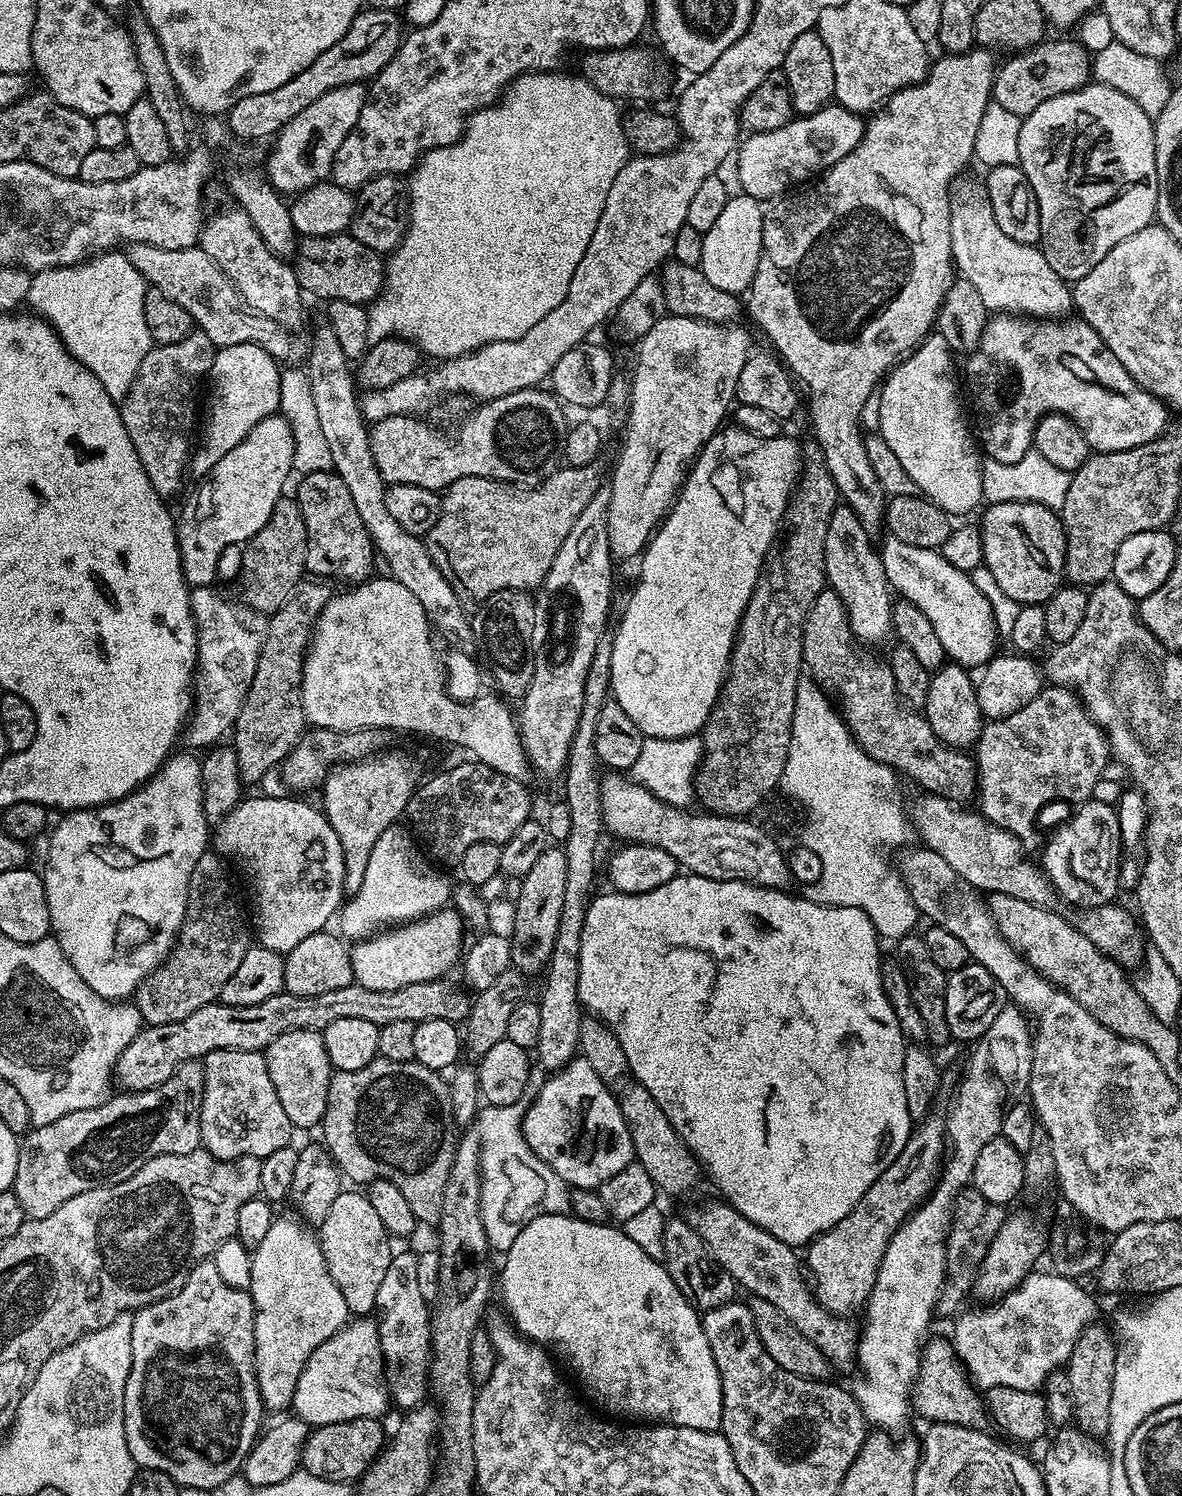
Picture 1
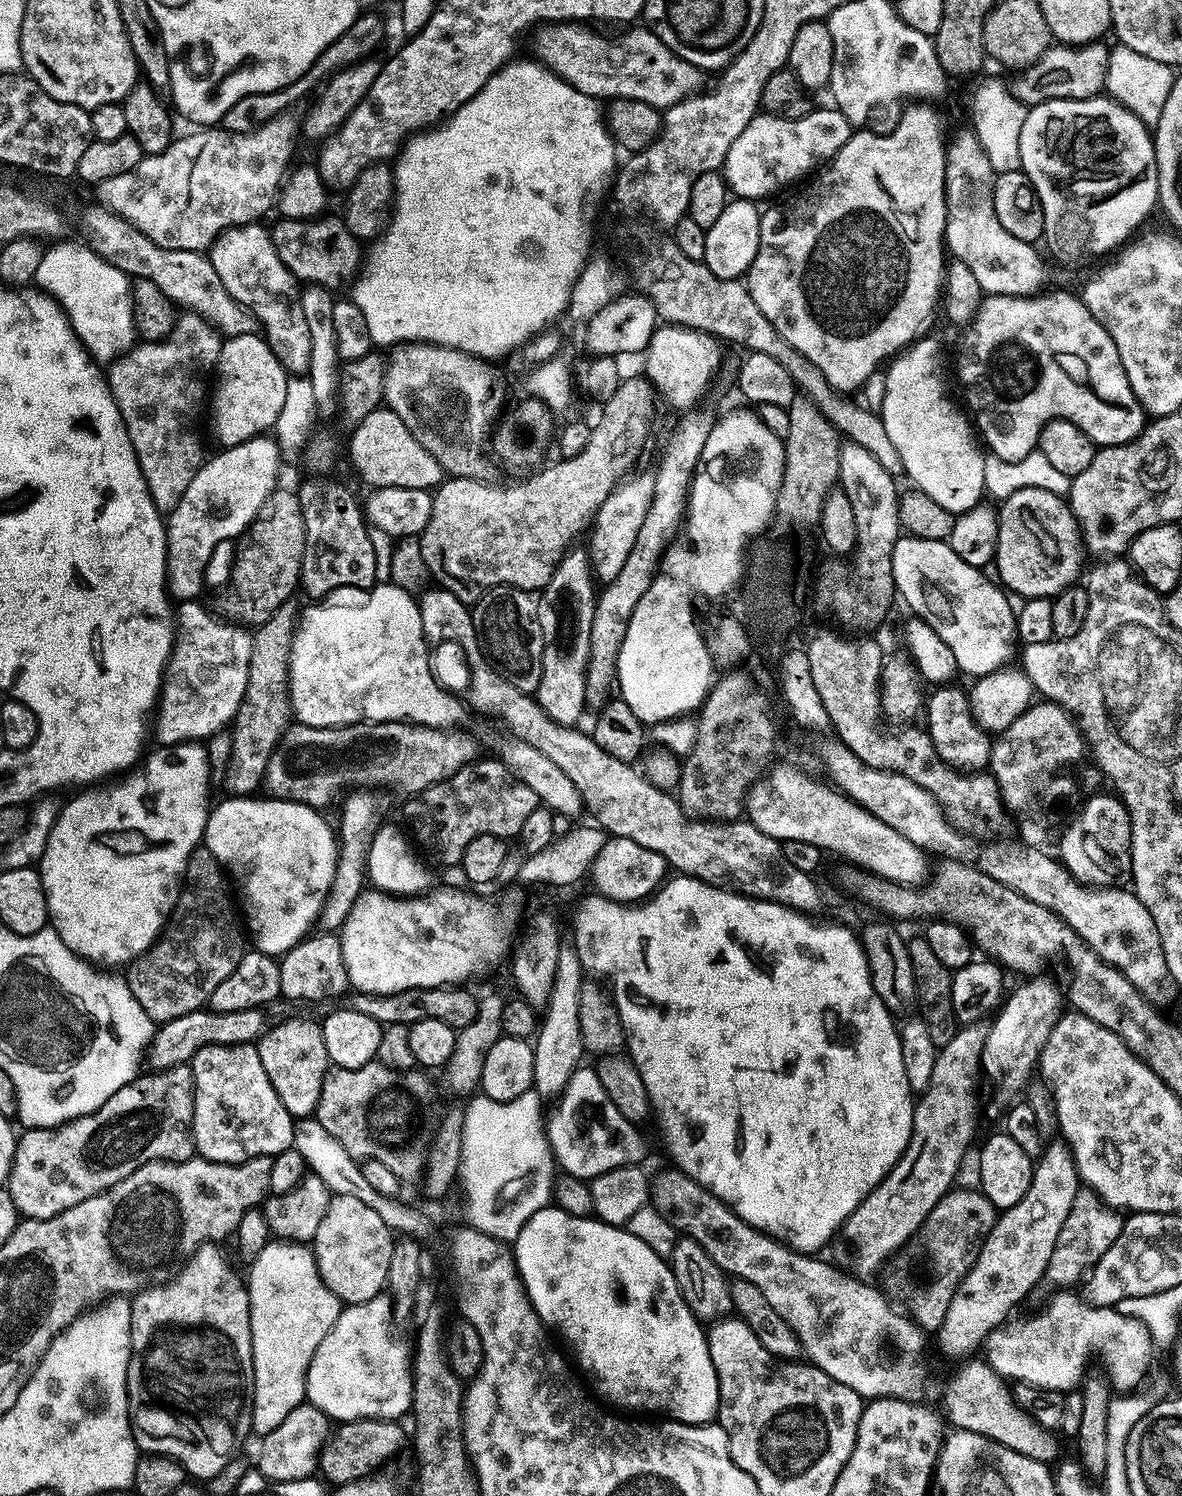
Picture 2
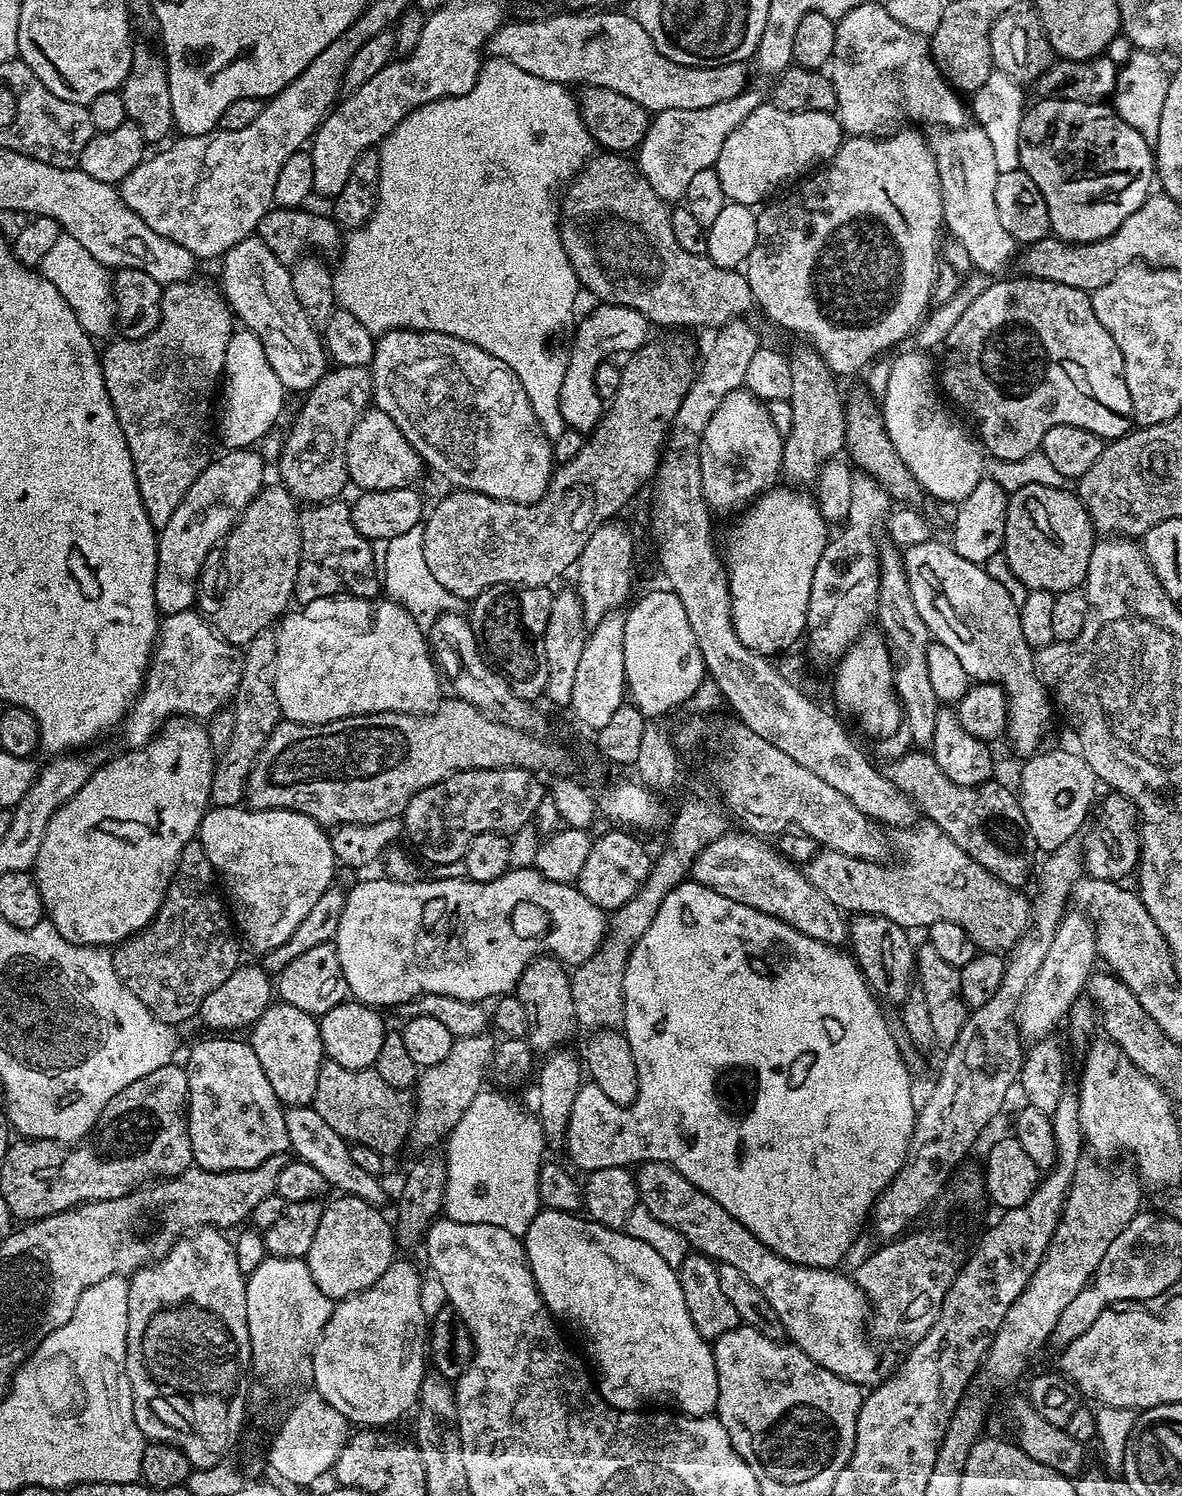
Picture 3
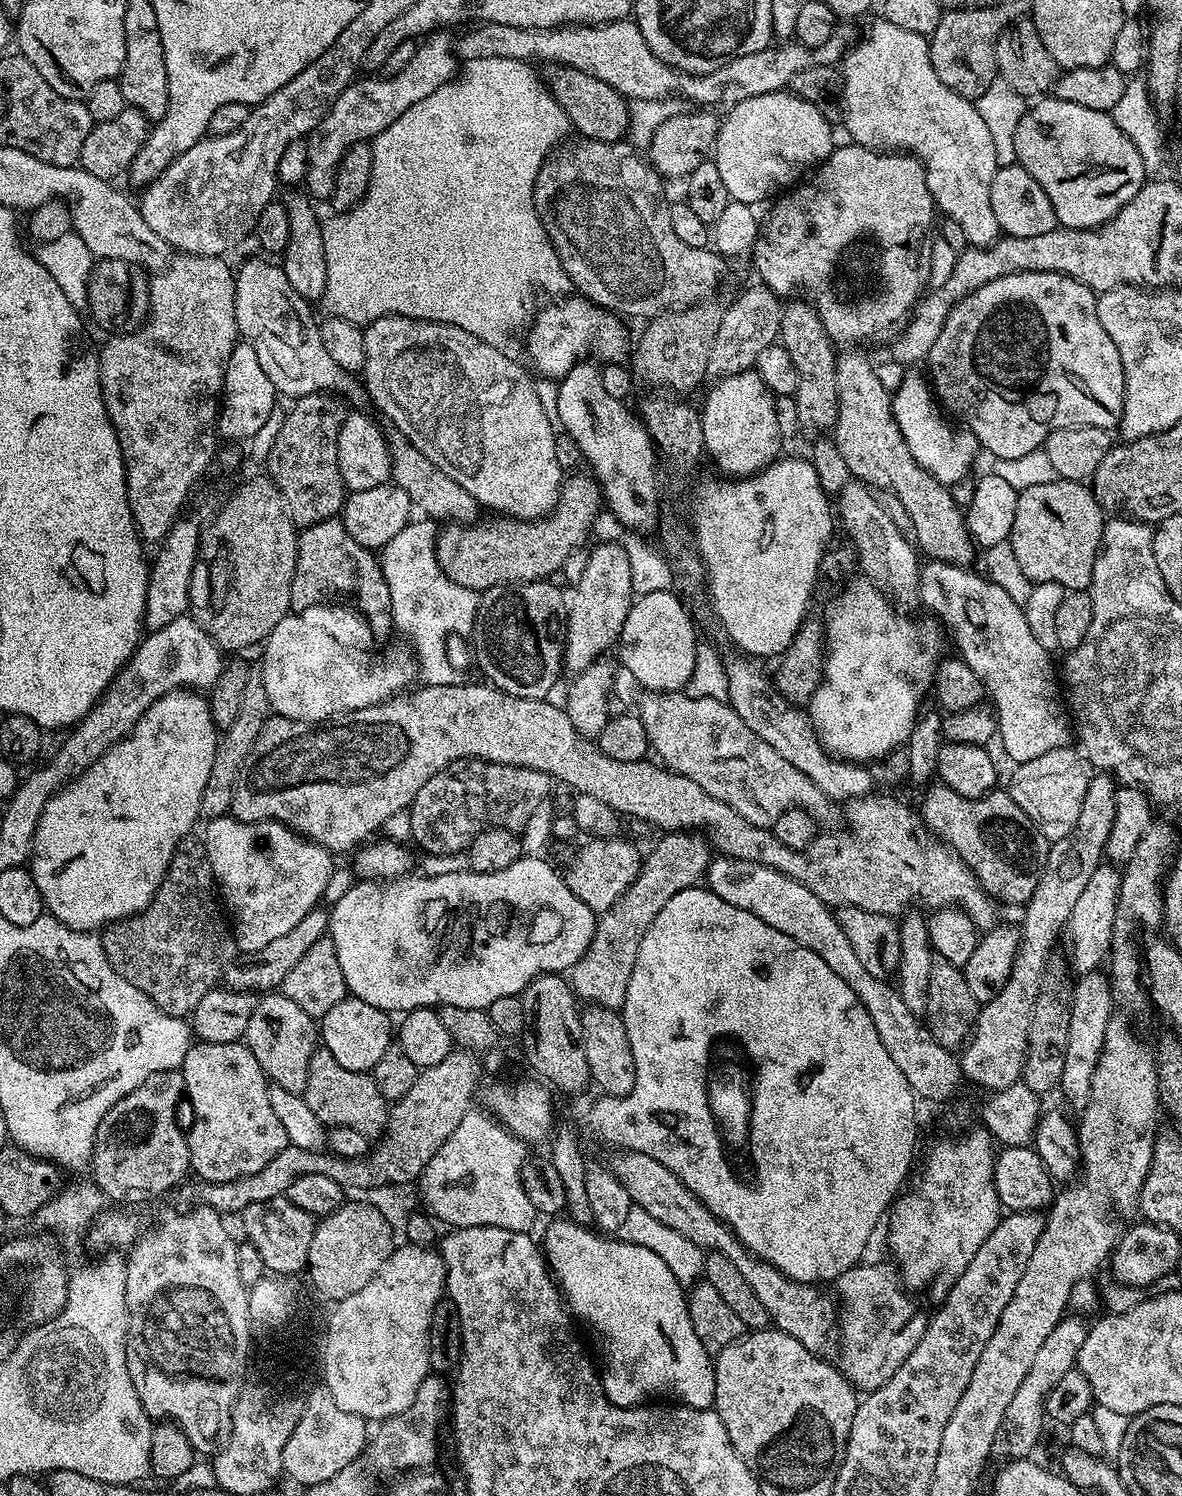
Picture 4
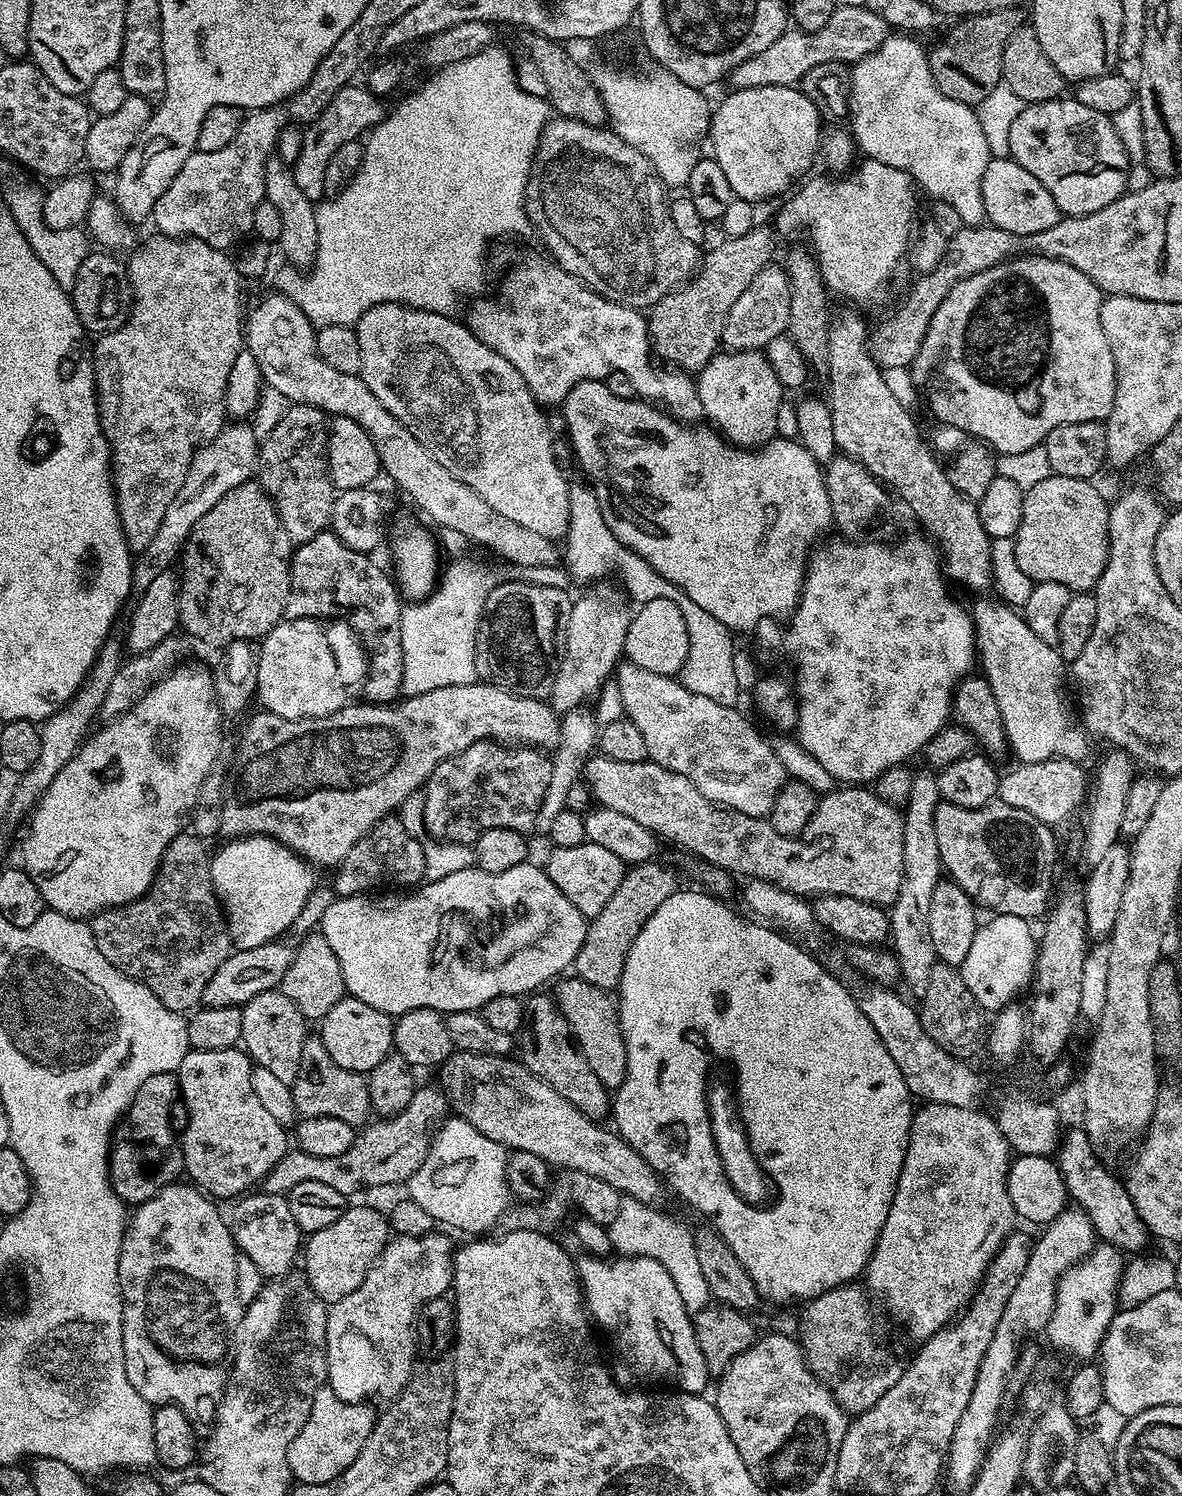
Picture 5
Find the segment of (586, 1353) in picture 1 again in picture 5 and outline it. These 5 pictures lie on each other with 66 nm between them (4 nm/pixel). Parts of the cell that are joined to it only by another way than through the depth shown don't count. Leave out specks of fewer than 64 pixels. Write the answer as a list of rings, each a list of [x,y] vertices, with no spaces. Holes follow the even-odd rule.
[[[581,1257],[578,1271],[585,1305],[591,1319],[608,1331],[629,1374],[636,1380],[653,1380],[682,1392],[703,1393],[710,1379],[706,1358],[702,1358],[698,1346],[693,1317],[683,1305],[666,1267],[650,1257]]]

